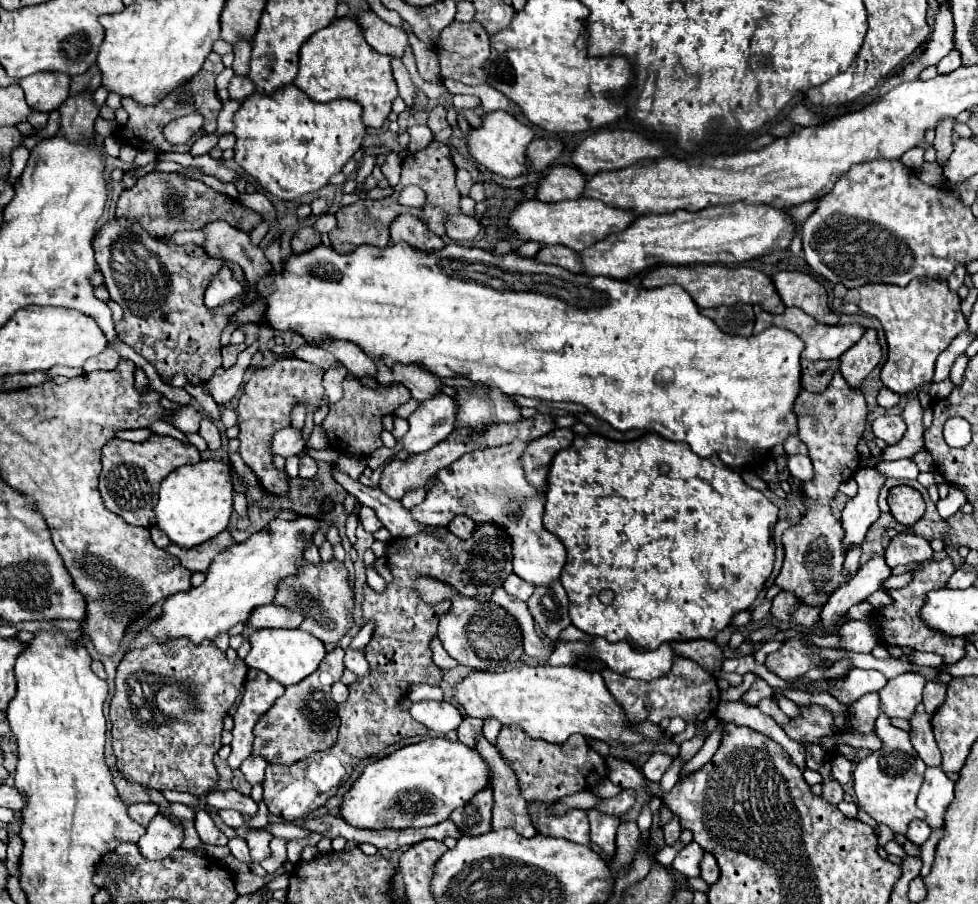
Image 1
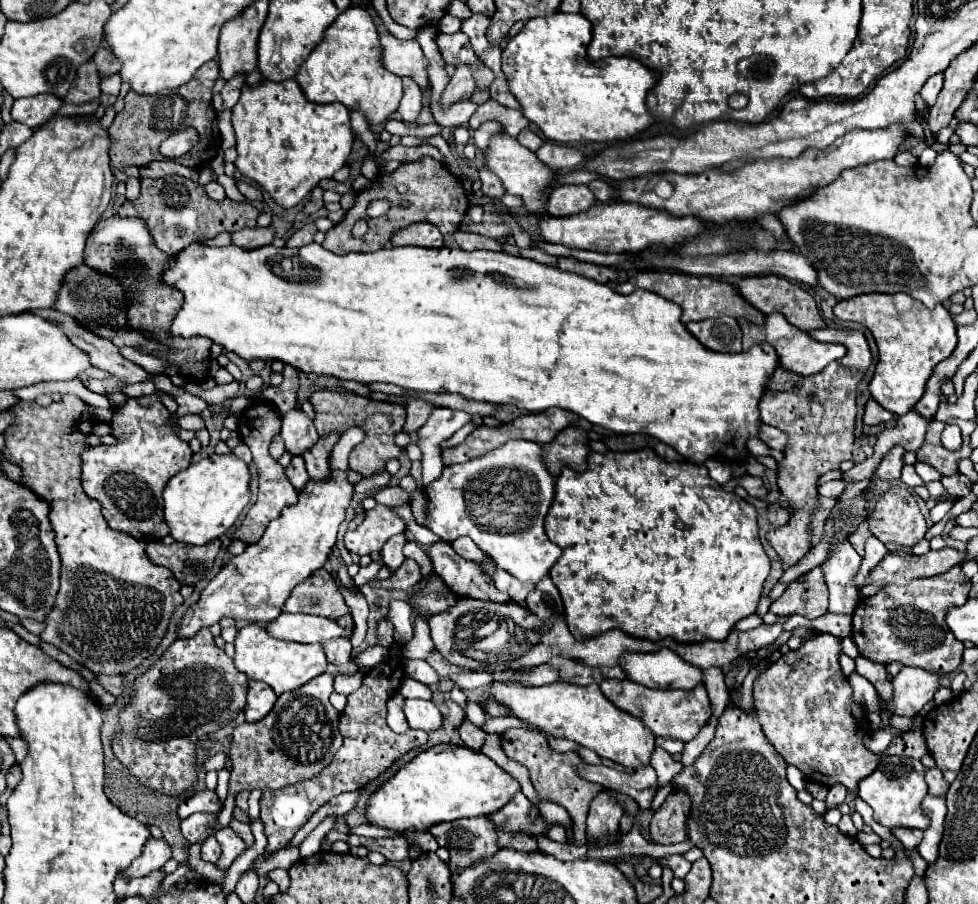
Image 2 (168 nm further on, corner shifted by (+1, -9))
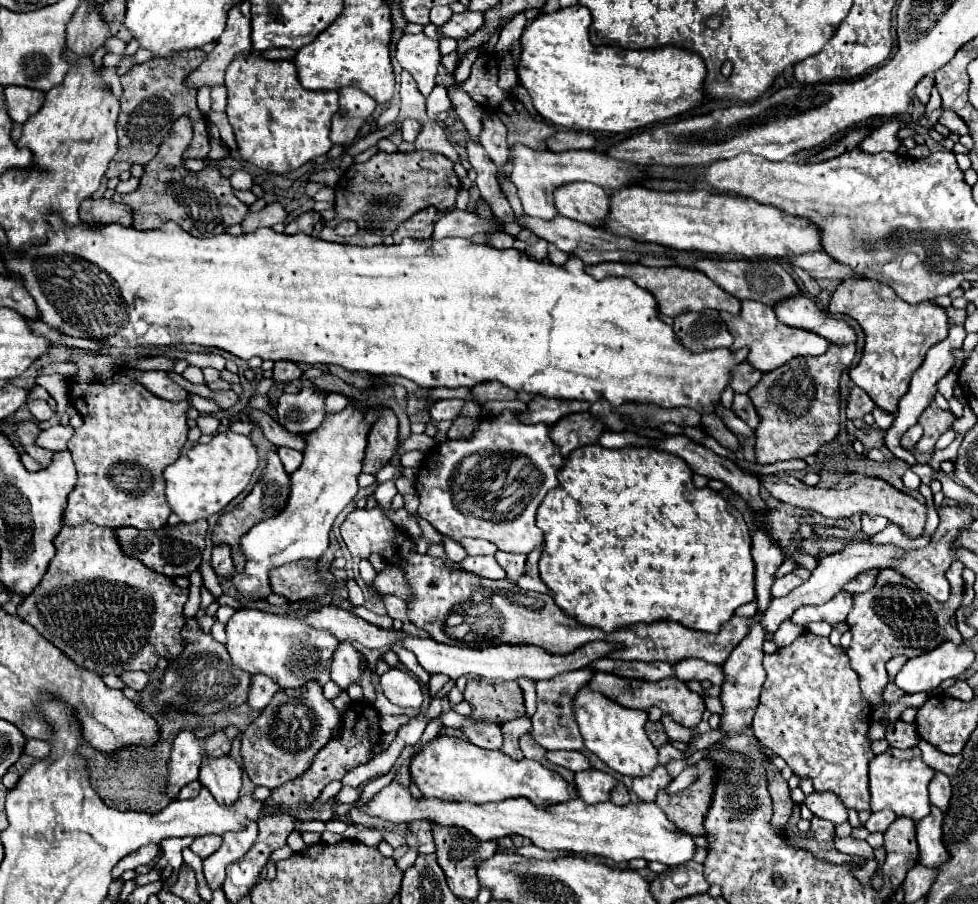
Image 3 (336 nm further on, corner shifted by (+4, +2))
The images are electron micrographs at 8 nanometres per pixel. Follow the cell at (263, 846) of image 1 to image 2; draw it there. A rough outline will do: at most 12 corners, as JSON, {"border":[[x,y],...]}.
{"border":[[231,818],[229,828],[245,840],[253,844],[253,834],[249,822]]}

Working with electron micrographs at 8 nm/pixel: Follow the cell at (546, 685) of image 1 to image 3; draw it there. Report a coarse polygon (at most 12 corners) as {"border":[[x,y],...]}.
{"border":[[576,693],[584,745],[622,775],[648,775],[658,751],[646,711]]}

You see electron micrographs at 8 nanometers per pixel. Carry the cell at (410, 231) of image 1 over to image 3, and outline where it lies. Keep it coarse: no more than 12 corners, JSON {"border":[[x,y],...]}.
{"border":[[434,207],[418,211],[392,233],[394,243],[404,237],[430,239]]}

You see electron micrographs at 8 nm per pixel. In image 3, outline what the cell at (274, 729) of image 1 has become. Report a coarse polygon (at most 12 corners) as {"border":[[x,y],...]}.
{"border":[[318,681],[280,689],[242,731],[254,785],[312,765],[340,711]]}

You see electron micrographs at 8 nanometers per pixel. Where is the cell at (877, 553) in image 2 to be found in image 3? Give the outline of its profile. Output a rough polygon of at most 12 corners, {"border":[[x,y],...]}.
{"border":[[862,515],[862,531],[876,535],[888,525],[886,517]]}

